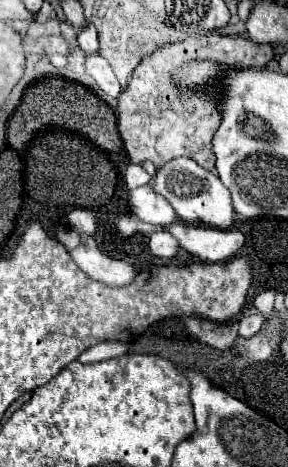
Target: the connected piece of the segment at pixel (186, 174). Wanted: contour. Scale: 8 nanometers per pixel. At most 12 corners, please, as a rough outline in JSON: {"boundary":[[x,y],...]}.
{"boundary":[[191,158],[157,168],[151,188],[185,222],[233,224],[231,194]]}

